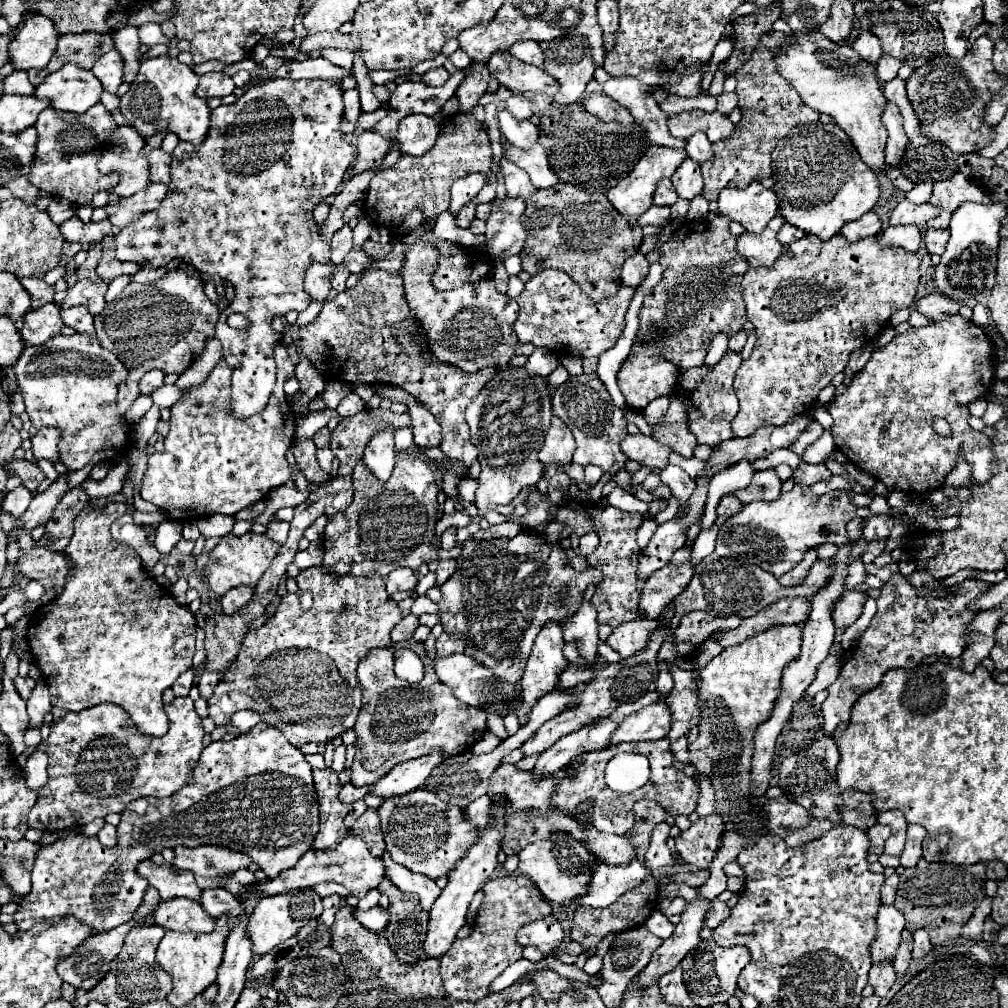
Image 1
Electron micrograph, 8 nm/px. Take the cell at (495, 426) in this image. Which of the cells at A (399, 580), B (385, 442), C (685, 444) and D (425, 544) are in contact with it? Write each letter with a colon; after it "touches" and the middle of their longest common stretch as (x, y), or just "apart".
A: apart
B: apart
C: apart
D: apart

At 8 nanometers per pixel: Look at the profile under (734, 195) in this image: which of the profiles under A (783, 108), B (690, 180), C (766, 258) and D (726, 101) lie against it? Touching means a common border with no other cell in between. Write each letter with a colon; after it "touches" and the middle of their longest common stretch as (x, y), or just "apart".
A: touches (736, 186)
B: apart
C: touches (765, 226)
D: apart

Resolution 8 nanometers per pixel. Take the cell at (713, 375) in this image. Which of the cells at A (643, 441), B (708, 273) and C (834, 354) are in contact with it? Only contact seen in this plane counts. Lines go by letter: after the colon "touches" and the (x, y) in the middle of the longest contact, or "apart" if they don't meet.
A: apart
B: touches (691, 368)
C: touches (737, 399)

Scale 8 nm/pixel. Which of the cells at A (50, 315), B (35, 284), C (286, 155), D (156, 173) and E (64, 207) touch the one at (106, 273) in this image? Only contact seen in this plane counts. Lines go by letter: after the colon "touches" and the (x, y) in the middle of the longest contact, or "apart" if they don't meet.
A: apart
B: apart
C: touches (125, 260)
D: apart
E: apart

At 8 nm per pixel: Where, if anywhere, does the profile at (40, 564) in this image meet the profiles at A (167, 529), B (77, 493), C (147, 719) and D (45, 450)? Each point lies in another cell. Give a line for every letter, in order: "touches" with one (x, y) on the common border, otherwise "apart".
A: apart
B: touches (48, 549)
C: touches (70, 571)
D: apart

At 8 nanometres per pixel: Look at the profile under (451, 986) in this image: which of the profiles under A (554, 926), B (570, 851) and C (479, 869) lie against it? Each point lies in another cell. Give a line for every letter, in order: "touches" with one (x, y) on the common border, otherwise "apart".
A: touches (528, 923)
B: touches (534, 885)
C: touches (448, 949)

